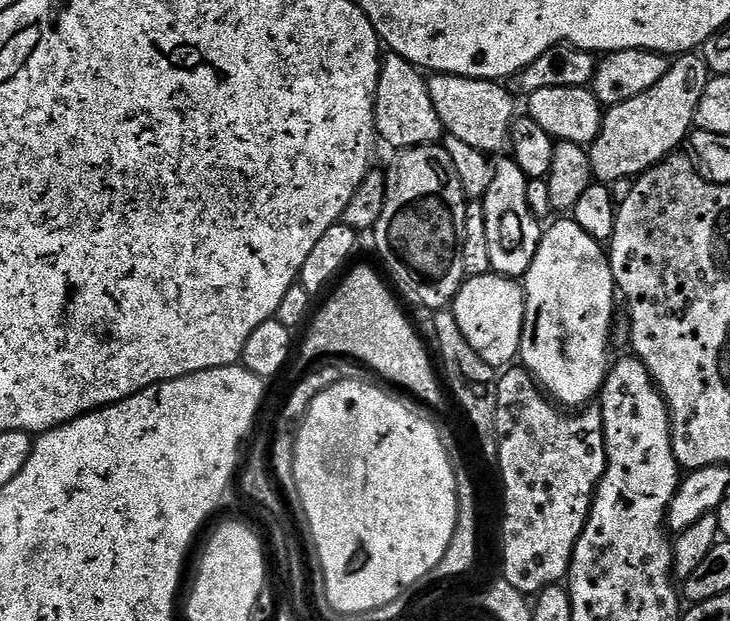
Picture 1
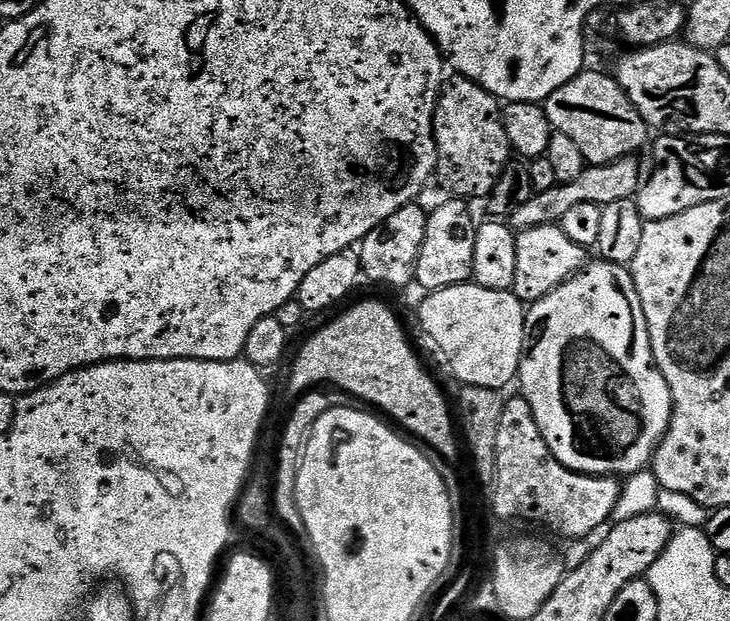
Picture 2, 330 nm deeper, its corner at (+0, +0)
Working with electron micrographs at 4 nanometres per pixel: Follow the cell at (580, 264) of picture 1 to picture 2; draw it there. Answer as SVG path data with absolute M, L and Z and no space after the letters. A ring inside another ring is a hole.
M596 258L593 264L592 261L585 263L575 276L527 309L524 317L524 357L520 359L518 373L519 384L521 388L519 391L538 422L538 430L542 430L542 438L546 446L550 446L554 458L558 458L562 466L566 466L572 472L583 472L586 476L627 478L651 465L652 455L656 453L656 448L662 442L670 426L672 395L670 386L666 386L666 378L662 378L662 374L656 369L650 346L650 334L646 326L646 314L642 314L642 302L638 298L634 278L625 265L612 264L603 258Z

